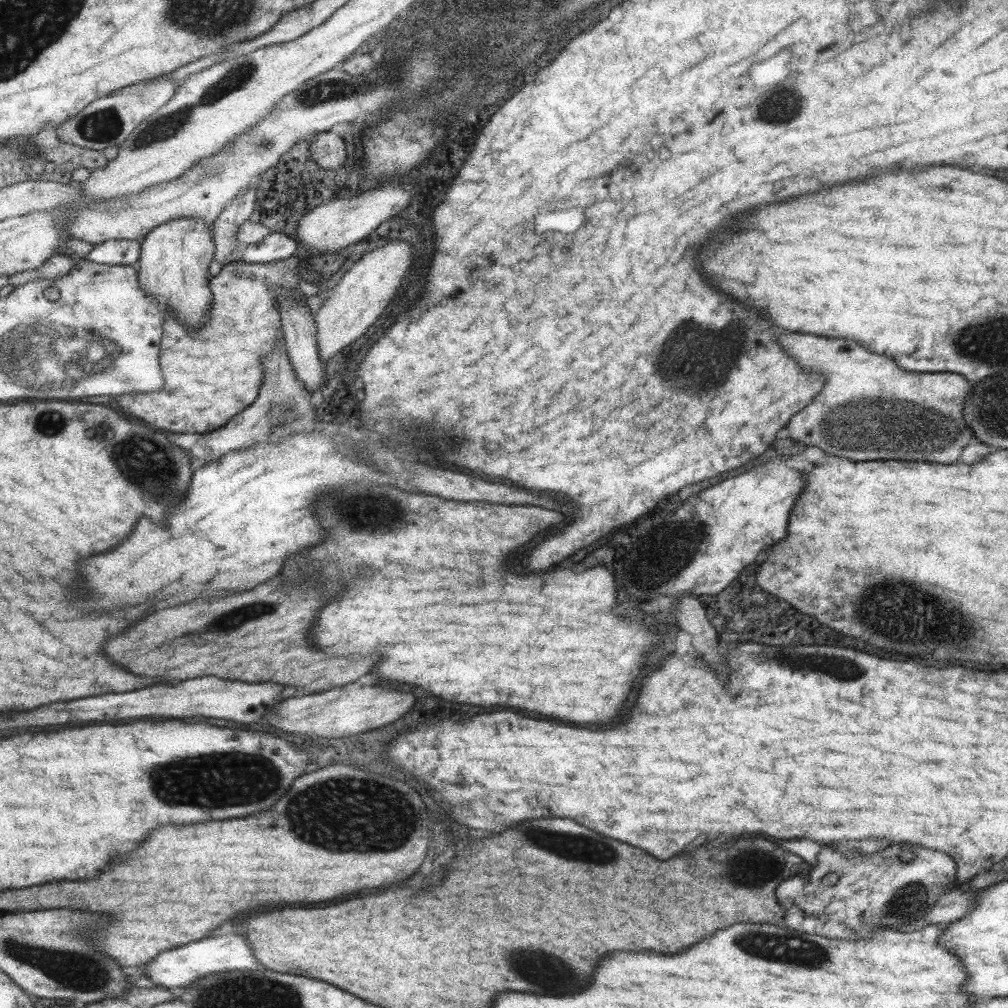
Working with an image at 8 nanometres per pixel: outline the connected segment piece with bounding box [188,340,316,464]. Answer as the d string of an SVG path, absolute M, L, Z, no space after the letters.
M272 340L268 342L268 352L262 358L264 365L264 379L257 399L244 411L238 412L224 426L202 435L202 438L188 450L191 458L201 458L205 464L218 461L222 455L228 455L232 451L242 451L246 447L254 447L256 443L276 443L302 434L302 430L312 430L308 424L316 420L314 406L310 404L308 388L297 376L297 370L293 368L289 353L286 352L284 340Z

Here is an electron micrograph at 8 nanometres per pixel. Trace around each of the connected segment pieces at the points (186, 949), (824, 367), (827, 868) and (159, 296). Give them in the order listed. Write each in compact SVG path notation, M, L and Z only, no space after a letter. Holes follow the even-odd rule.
M224 934L218 938L201 938L198 942L184 944L178 948L161 952L152 962L142 966L143 983L164 986L164 988L180 988L188 986L194 980L218 972L232 970L256 970L260 964L253 949L248 946L248 940L240 934Z
M782 334L778 336L786 352L798 360L806 372L822 373L824 387L814 400L794 415L786 428L789 437L807 446L818 446L832 456L848 460L916 460L954 464L960 462L964 446L975 441L974 432L964 424L964 402L972 390L968 379L949 372L908 372L895 360L870 352L854 339L826 338L812 334Z
M906 844L888 848L888 862L882 856L842 856L822 850L810 870L781 883L776 890L777 901L785 908L783 926L791 929L833 937L838 940L870 938L880 930L894 930L902 924L922 920L937 904L941 895L957 886L956 862L942 852L912 846L916 860L904 864L898 856L908 852ZM888 864L888 870L884 870Z
M178 218L168 220L153 228L141 240L141 254L137 272L142 289L158 302L166 304L167 310L174 312L177 320L198 330L202 322L208 322L213 291L208 288L208 266L214 258L212 234L206 230L204 220Z

